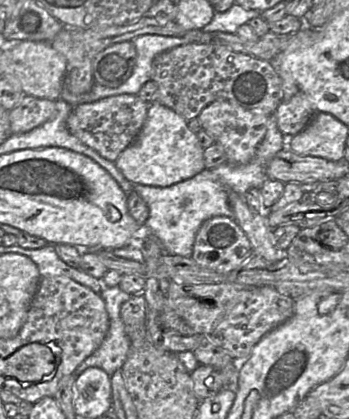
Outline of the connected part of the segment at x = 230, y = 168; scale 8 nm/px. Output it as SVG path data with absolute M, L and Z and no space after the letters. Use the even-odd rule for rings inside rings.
M274 112L268 118L267 132L263 140L247 164L224 163L168 187L135 185L133 191L145 201L149 209L149 217L144 226L160 240L167 255L191 257L196 234L203 222L215 216L234 219L234 213L228 203L229 192L245 195L251 188L260 189L268 180L266 170L269 161L287 145L288 139L279 130Z

